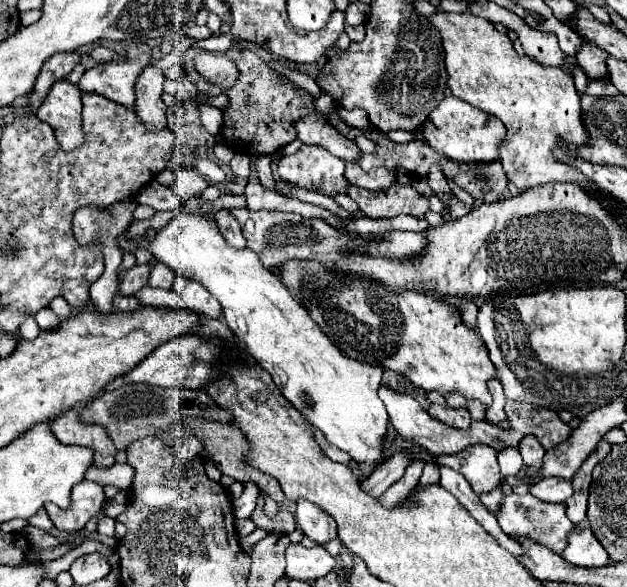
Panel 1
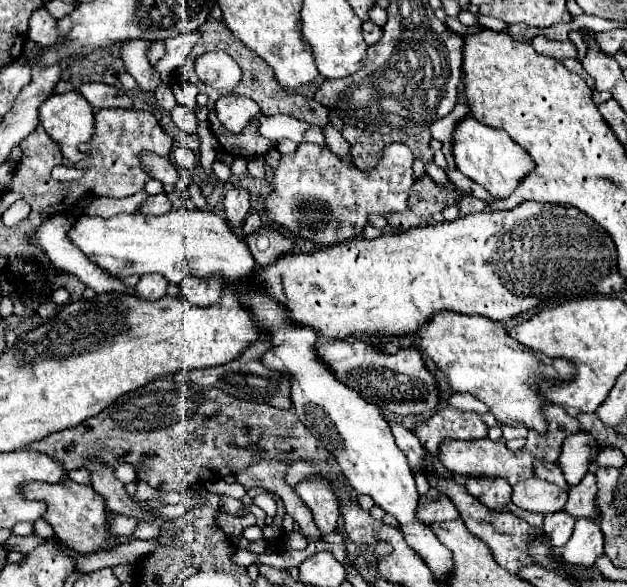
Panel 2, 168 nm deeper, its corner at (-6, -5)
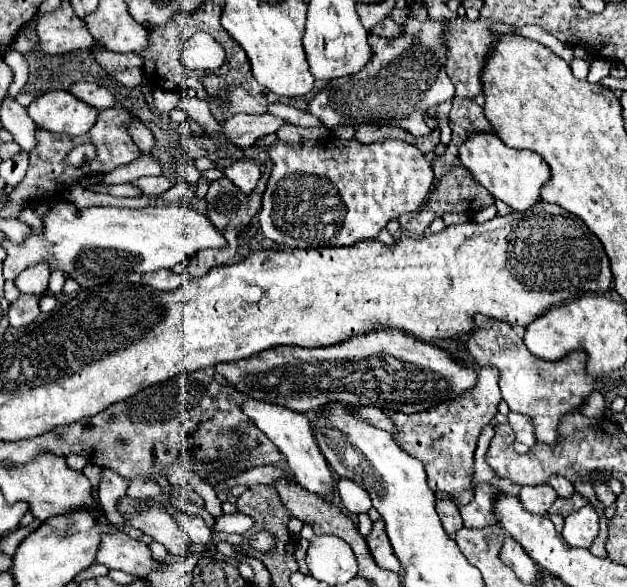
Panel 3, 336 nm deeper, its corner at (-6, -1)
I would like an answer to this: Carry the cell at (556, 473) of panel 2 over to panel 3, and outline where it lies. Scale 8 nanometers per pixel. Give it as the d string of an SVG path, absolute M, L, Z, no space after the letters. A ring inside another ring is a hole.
M551 476L549 484L557 490L557 494L559 494L561 498L571 498L571 494L575 492L575 490L573 490L573 484L571 484L565 476Z

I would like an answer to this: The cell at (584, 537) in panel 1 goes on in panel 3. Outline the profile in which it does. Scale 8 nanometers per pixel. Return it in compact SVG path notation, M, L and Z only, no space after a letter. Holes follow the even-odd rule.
M591 504L579 508L575 514L569 514L565 518L563 538L569 546L591 548L597 534L599 534L599 518Z

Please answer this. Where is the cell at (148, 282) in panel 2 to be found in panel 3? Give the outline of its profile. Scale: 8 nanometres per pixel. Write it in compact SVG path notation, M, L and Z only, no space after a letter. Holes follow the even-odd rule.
M155 270L151 274L143 274L143 284L149 284L155 290L175 290L177 286L181 286L183 282L189 280L189 274L179 276L173 270Z

